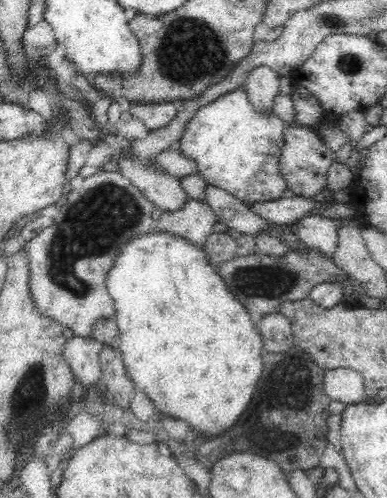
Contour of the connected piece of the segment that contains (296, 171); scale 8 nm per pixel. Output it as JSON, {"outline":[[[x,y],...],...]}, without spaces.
{"outline":[[[292,126],[283,132],[280,172],[287,183],[289,192],[300,197],[312,197],[327,186],[327,172],[333,163],[334,153],[308,126]]]}

